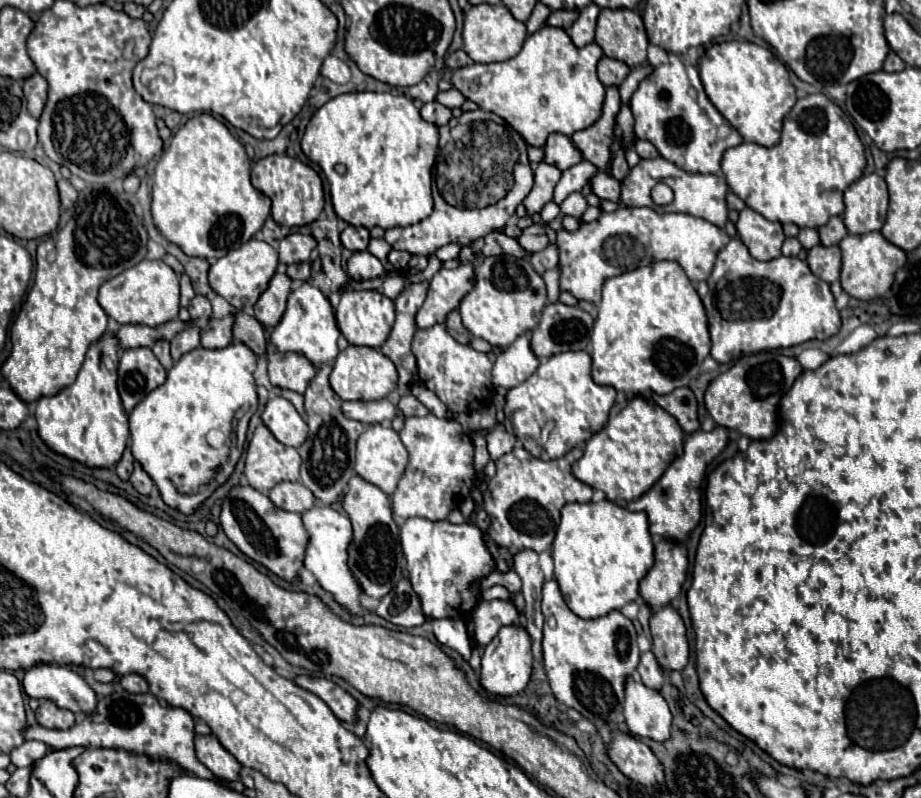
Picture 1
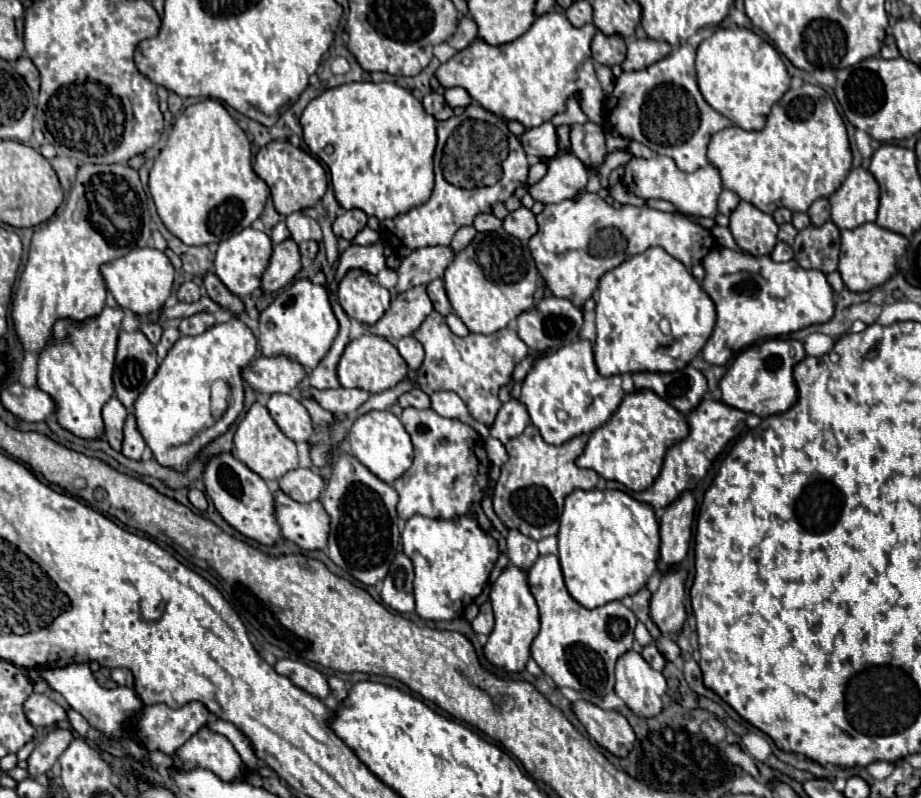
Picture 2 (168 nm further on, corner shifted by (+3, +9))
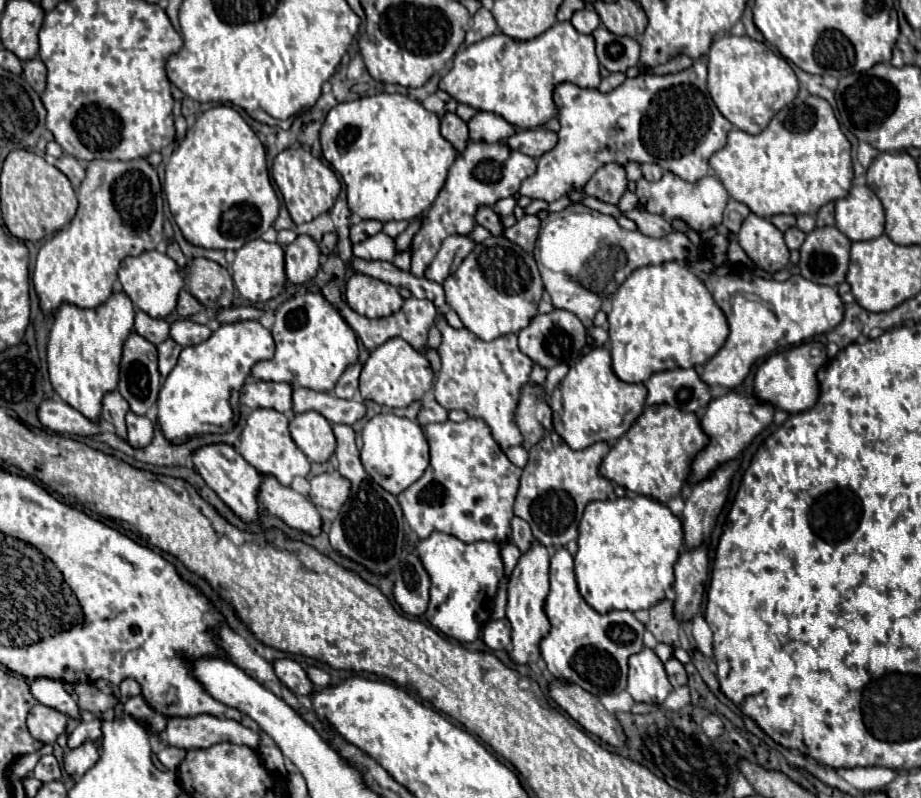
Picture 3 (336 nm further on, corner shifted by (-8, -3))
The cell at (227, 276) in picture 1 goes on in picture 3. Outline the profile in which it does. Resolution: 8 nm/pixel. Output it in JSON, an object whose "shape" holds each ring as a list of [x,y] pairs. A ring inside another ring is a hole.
{"shape":[[[253,239],[245,243],[233,261],[233,281],[237,291],[243,299],[251,303],[265,303],[277,297],[285,287],[285,261],[283,261],[283,247],[279,243],[267,243],[263,239]]]}

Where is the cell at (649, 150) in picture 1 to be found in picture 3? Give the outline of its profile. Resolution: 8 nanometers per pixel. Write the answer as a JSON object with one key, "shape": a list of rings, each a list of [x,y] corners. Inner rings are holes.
{"shape":[[[647,163],[647,165],[641,165],[641,173],[647,181],[659,181],[663,175],[663,169],[655,163]]]}

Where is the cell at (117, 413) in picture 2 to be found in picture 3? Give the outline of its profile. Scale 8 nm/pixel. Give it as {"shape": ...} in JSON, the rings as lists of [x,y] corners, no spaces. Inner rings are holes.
{"shape":[[[109,391],[107,395],[103,395],[103,411],[101,417],[111,423],[117,431],[117,435],[125,437],[125,415],[127,415],[129,407],[127,401],[119,395],[119,391]]]}

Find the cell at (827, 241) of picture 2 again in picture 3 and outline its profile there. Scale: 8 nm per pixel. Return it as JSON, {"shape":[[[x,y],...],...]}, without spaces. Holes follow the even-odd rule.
{"shape":[[[817,227],[807,233],[799,253],[799,271],[807,281],[837,287],[845,281],[851,241],[837,227]]]}

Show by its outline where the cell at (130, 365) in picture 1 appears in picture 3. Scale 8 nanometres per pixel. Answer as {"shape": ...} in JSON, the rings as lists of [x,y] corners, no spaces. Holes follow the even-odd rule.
{"shape":[[[131,331],[123,345],[117,391],[129,403],[131,411],[145,415],[157,401],[159,387],[161,377],[157,371],[157,349],[153,343],[147,343],[147,339]]]}

